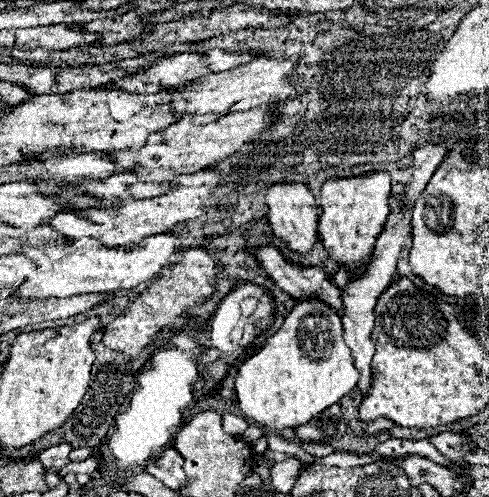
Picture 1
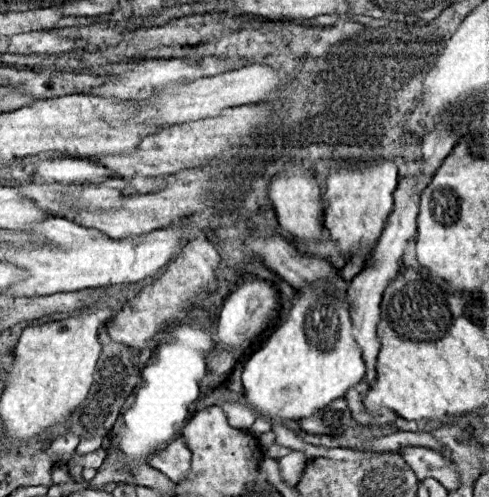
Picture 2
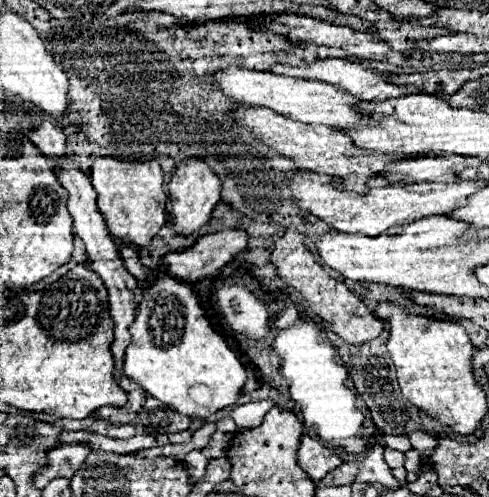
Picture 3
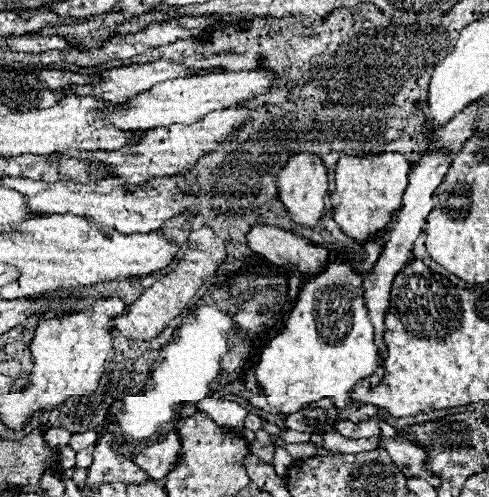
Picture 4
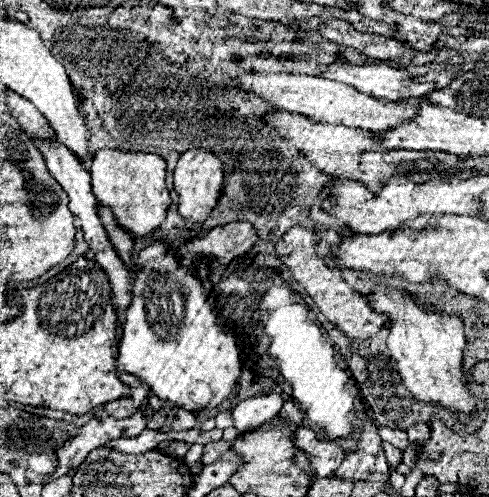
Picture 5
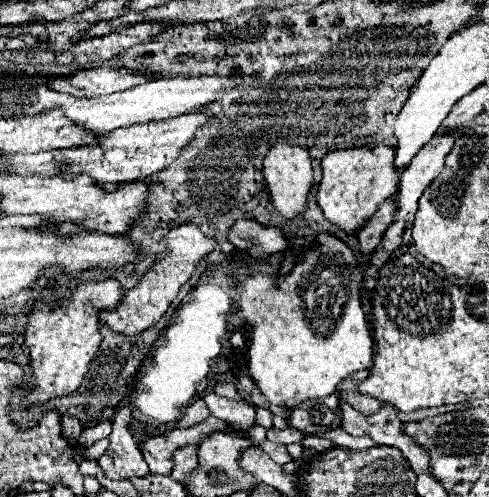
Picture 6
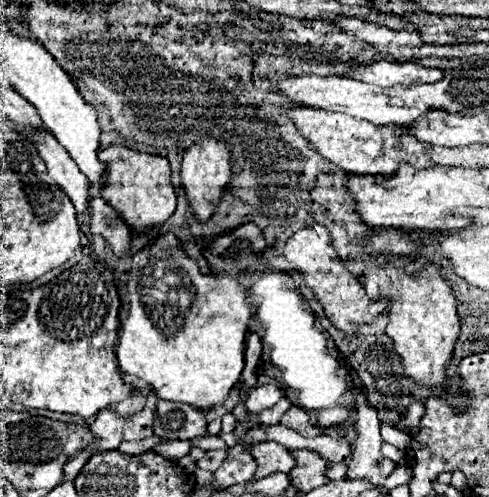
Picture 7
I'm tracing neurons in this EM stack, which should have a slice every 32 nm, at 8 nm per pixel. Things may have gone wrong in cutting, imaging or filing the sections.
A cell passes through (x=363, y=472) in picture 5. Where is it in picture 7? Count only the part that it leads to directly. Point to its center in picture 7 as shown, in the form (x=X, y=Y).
(x=368, y=463)

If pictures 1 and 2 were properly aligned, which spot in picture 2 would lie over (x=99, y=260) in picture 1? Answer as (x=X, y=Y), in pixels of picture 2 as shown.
(x=105, y=254)

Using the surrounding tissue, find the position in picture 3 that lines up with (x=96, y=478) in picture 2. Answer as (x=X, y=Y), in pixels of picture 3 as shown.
(x=392, y=478)

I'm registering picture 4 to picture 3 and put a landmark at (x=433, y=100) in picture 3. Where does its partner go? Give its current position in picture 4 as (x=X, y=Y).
(x=66, y=100)

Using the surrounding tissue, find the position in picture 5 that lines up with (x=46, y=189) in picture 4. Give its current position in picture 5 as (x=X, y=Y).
(x=453, y=189)

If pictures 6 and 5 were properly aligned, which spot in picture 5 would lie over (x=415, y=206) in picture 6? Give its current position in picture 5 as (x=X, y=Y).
(x=73, y=206)

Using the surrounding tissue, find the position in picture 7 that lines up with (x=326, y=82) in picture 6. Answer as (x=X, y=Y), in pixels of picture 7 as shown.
(x=165, y=89)

